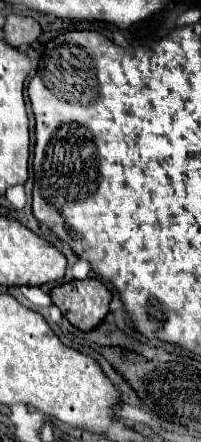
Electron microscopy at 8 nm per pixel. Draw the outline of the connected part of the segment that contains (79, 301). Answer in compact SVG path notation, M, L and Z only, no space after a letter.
M98 278L72 280L50 290L52 302L78 330L94 330L108 314L110 290Z

